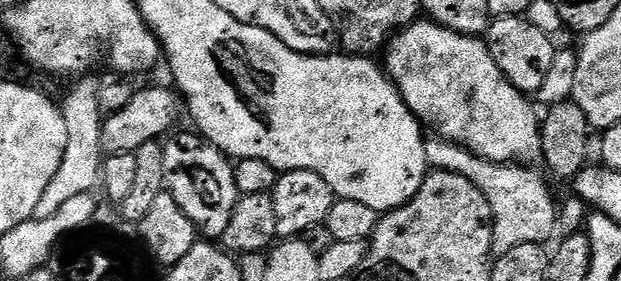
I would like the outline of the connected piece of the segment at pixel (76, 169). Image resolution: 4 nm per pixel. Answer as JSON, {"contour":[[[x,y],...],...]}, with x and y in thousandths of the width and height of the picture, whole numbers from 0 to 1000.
{"contour":[[[138,267],[121,292],[122,302],[110,331],[110,349],[100,359],[100,399],[106,423],[106,480],[110,520],[100,552],[100,580],[93,594],[93,623],[81,637],[81,665],[61,708],[61,737],[55,762],[56,779],[81,779],[100,722],[119,708],[119,694],[148,687],[161,644],[161,591],[164,584],[164,406],[158,381],[158,285],[153,270]]]}

